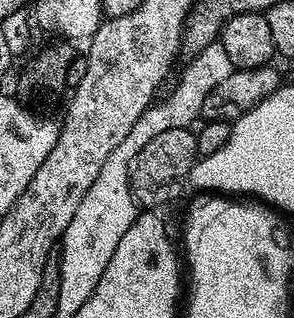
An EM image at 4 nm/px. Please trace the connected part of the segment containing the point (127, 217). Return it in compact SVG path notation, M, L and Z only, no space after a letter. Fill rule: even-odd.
M220 43L209 45L190 60L190 66L183 71L178 86L166 98L163 96L149 105L144 115L136 119L128 136L116 146L116 151L108 155L100 175L96 175L92 187L88 187L88 195L80 199L80 207L76 207L76 215L72 215L72 223L68 223L61 241L112 241L116 244L124 239L128 227L132 227L140 212L140 206L130 189L130 164L134 162L136 155L140 155L140 151L144 151L144 146L151 139L160 135L160 131L190 129L193 121L202 117L204 99L212 95L212 87L217 87L223 79L228 79L228 75L235 69L228 51L224 51Z

